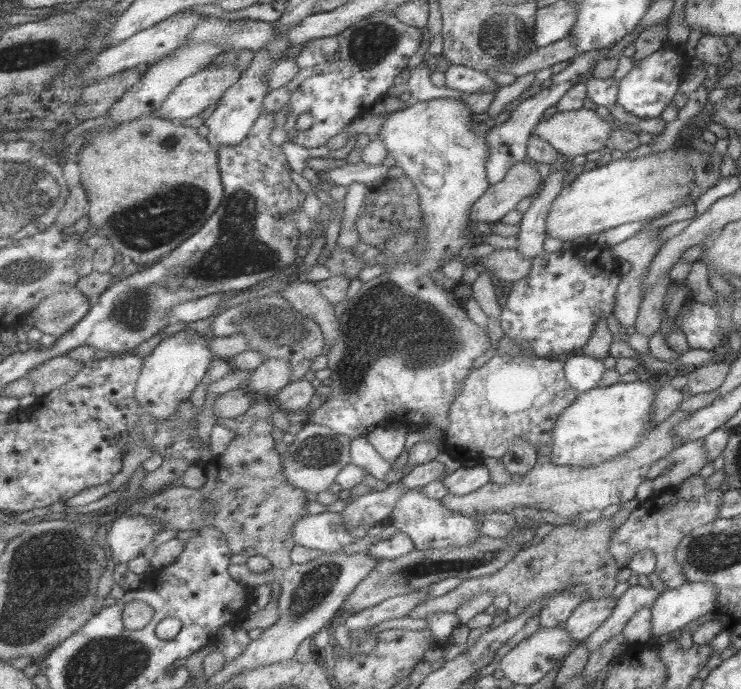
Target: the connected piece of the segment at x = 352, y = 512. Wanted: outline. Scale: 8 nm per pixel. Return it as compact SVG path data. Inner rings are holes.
M401 482L391 483L382 491L369 491L348 499L347 507L341 511L343 522L349 526L356 538L363 538L369 530L392 516L401 501L401 495L409 491Z

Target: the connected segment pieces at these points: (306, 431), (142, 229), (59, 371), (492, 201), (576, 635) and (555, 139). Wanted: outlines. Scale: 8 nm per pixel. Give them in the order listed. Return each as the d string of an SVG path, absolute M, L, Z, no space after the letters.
M305 423L292 443L286 445L282 455L285 464L285 474L293 482L293 486L313 492L327 492L345 465L353 463L352 442L349 436L339 434L328 426Z
M147 114L130 122L89 130L84 137L77 164L90 201L90 225L97 227L98 234L105 236L126 260L141 266L172 253L201 230L203 222L215 214L226 198L219 151L207 137L197 134L197 125L184 126L156 114Z
M63 354L45 361L45 364L27 373L26 377L35 382L34 394L38 398L65 386L84 366L85 363Z
M528 160L516 163L500 182L491 184L484 197L477 200L472 210L473 222L479 225L496 223L521 199L531 196L539 184L537 168L533 168Z
M611 596L601 599L587 598L571 612L562 626L573 641L585 642L609 617L615 604L616 599L611 598Z
M581 107L578 110L557 111L547 119L541 118L533 128L532 136L547 142L556 152L571 160L575 156L604 150L604 143L613 129L613 126L599 118L595 111Z

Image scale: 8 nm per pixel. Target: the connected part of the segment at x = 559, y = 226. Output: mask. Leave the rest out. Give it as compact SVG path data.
M673 147L672 150L652 153L634 160L627 157L612 159L605 166L596 166L593 170L582 171L569 185L565 184L551 202L549 211L545 215L546 234L557 240L581 243L589 234L605 231L626 222L651 220L666 214L669 210L694 204L701 194L721 179L719 166L723 157L724 155L718 155L713 150L709 152L709 156L701 156L691 147L678 149Z

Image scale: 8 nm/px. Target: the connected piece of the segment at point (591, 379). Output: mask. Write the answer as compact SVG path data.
M584 353L566 355L564 359L563 372L565 372L565 380L578 393L595 387L597 381L601 379L603 371L605 371L603 360L585 356Z

